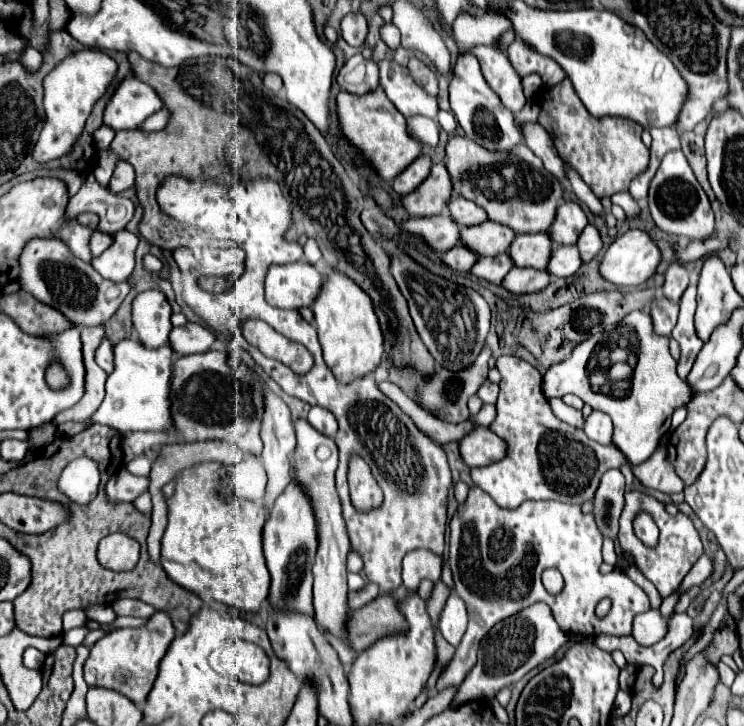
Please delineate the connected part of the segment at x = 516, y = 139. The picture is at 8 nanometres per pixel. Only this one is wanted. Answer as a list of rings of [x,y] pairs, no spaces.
[[[471,53],[458,55],[450,81],[450,105],[466,137],[480,143],[484,149],[508,153],[512,147],[522,143],[522,133],[514,123],[514,115],[500,103],[500,97],[492,91],[492,87],[488,87],[478,59]]]

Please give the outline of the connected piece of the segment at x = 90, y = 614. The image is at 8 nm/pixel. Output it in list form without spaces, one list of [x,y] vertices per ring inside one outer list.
[[[94,605],[90,608],[88,607],[85,609],[85,613],[87,619],[97,621],[102,624],[112,623],[116,618],[116,614],[112,607],[104,605]]]

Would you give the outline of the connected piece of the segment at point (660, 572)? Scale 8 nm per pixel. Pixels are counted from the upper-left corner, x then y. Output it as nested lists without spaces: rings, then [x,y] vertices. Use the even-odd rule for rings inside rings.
[[[628,491],[626,493],[626,507],[624,507],[622,517],[620,517],[620,535],[618,535],[618,539],[620,539],[622,553],[632,555],[634,565],[644,573],[644,577],[648,577],[656,585],[656,589],[660,591],[662,597],[668,597],[672,591],[676,591],[680,587],[686,573],[692,569],[692,565],[704,553],[700,535],[698,535],[694,523],[684,513],[678,513],[676,517],[672,517],[658,499],[654,499],[646,493],[640,493],[640,491]],[[638,511],[648,511],[654,517],[654,521],[658,523],[660,541],[658,541],[656,547],[642,545],[642,541],[632,531],[632,519],[636,517]]]

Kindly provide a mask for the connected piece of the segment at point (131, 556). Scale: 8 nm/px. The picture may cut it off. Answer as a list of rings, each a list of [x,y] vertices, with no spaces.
[[[112,533],[104,537],[98,545],[98,561],[104,568],[115,571],[132,570],[138,563],[138,541],[124,535]]]

